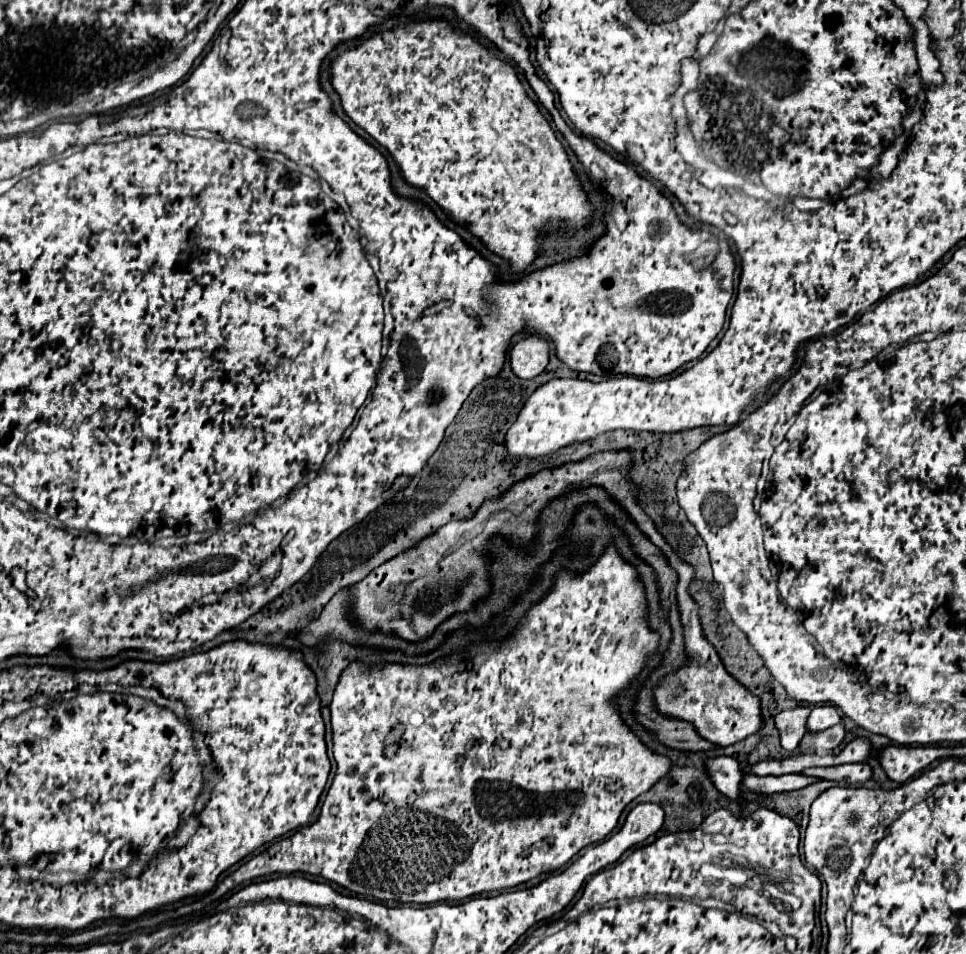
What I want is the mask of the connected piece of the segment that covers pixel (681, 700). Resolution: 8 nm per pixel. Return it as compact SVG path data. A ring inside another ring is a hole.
M700 623L692 625L690 629L696 629L700 633L686 635L686 653L690 655L690 665L678 669L674 675L668 675L658 685L654 697L656 707L660 713L670 717L680 717L684 721L692 721L696 725L696 731L712 741L714 745L726 747L734 745L738 741L744 741L748 735L754 735L762 729L762 701L758 695L754 695L750 689L746 689L742 683L738 683L724 667L722 659L718 657L714 645L706 639Z

